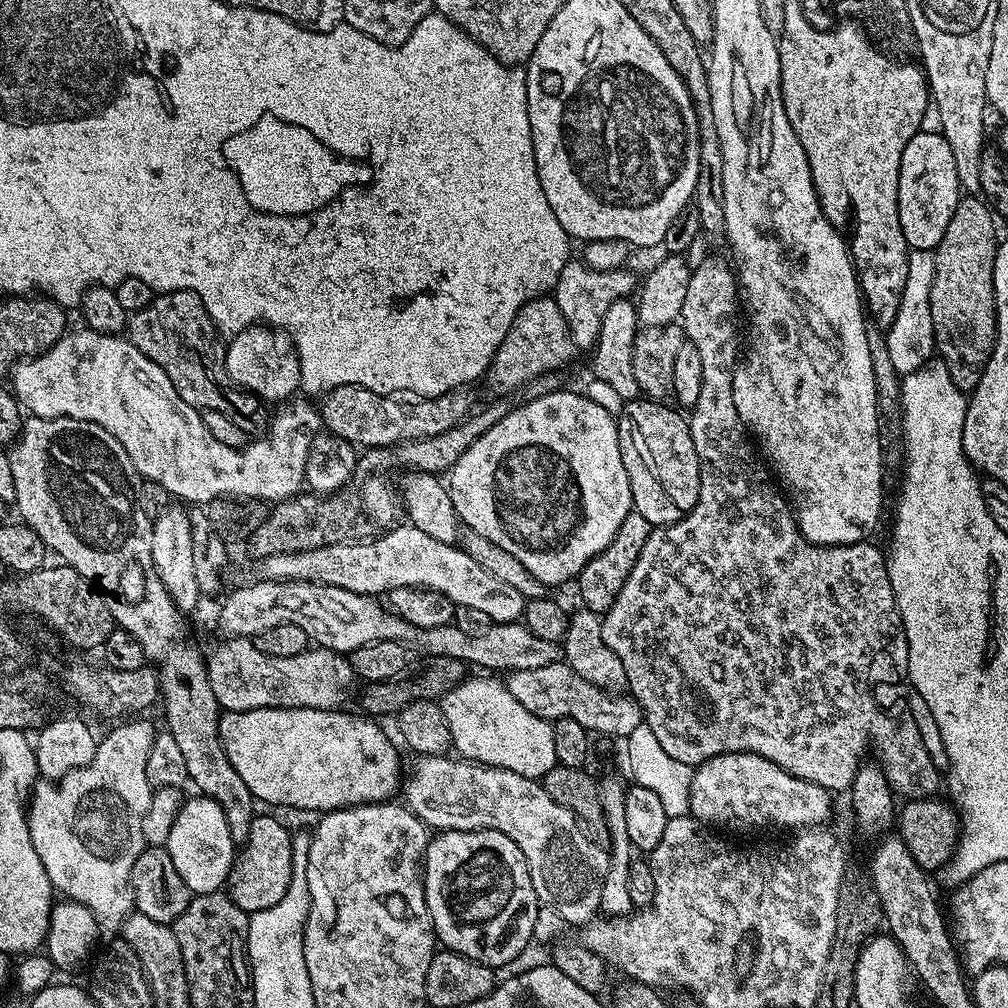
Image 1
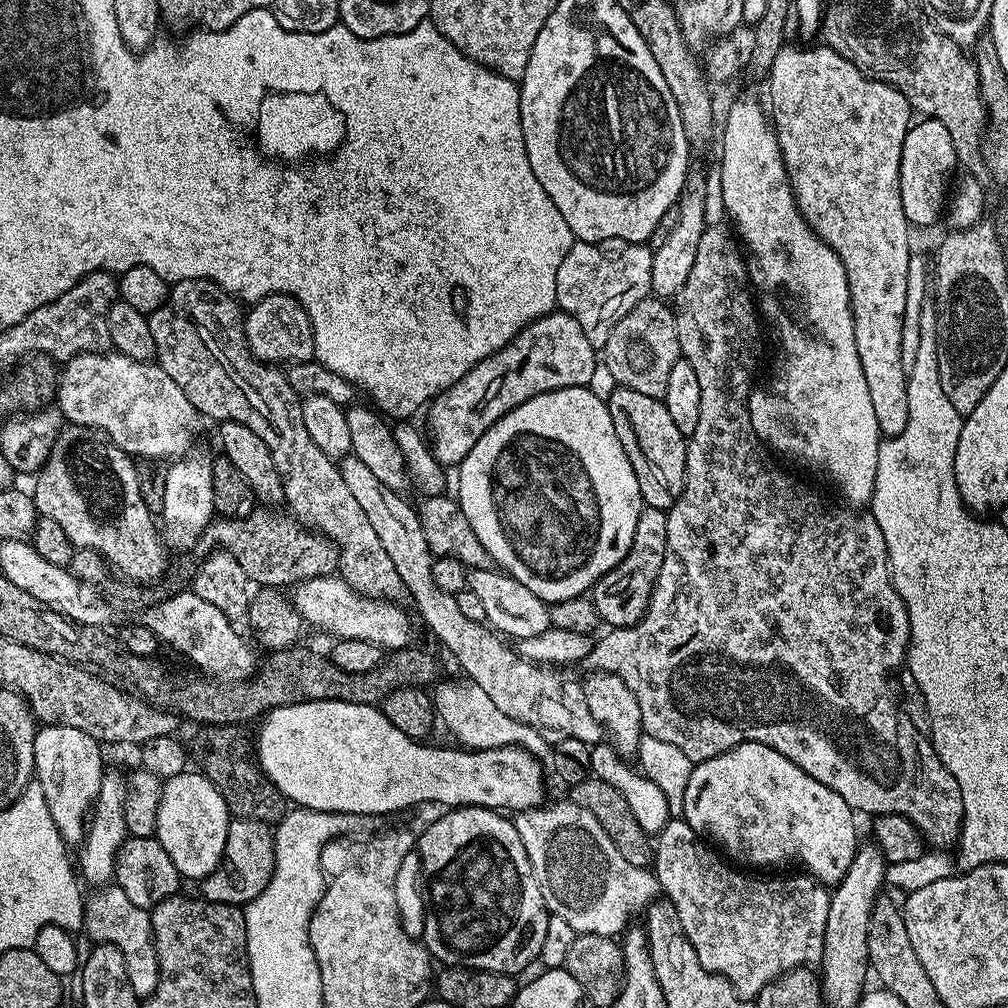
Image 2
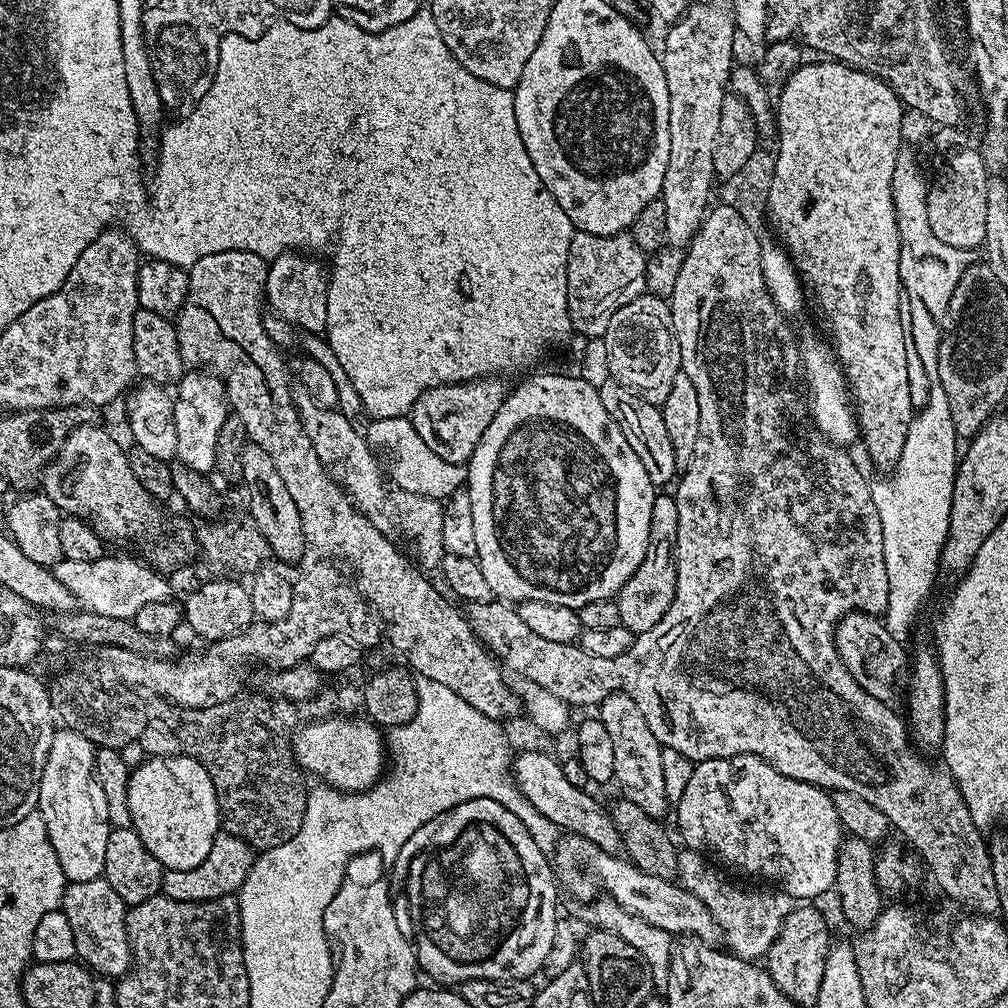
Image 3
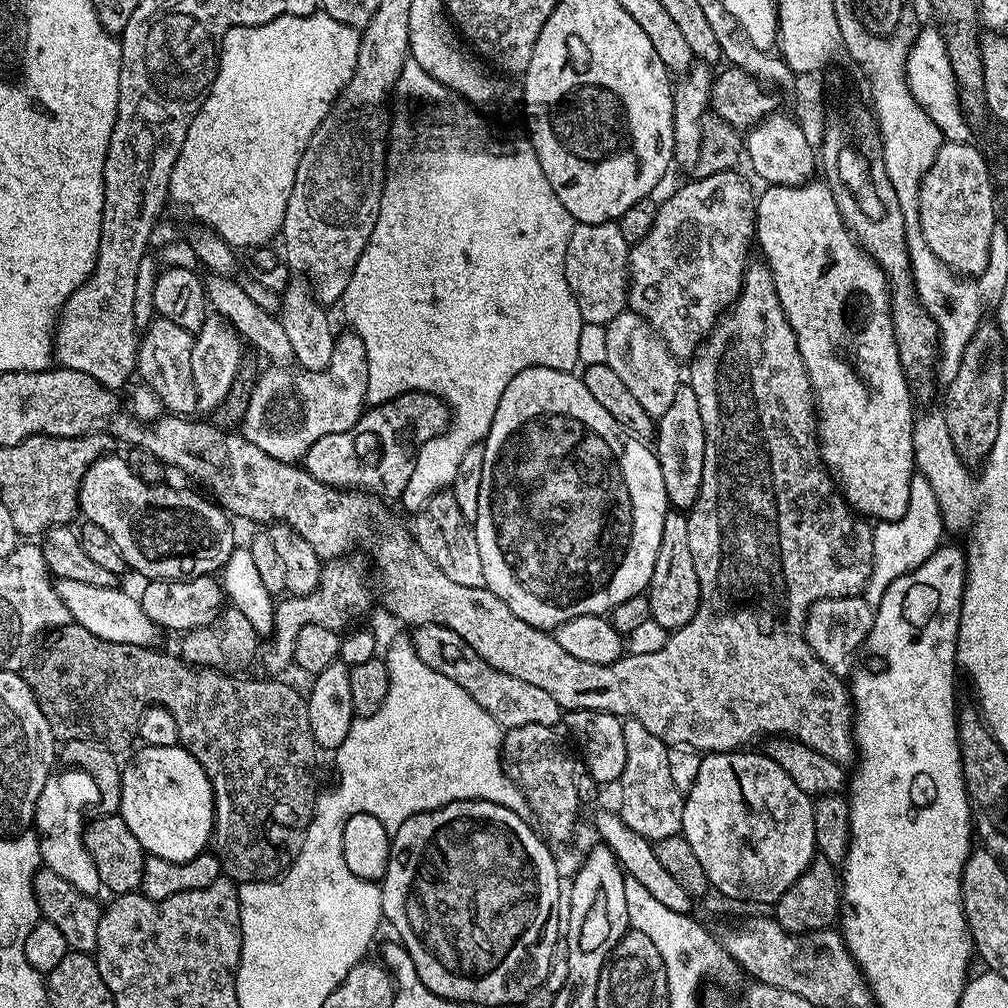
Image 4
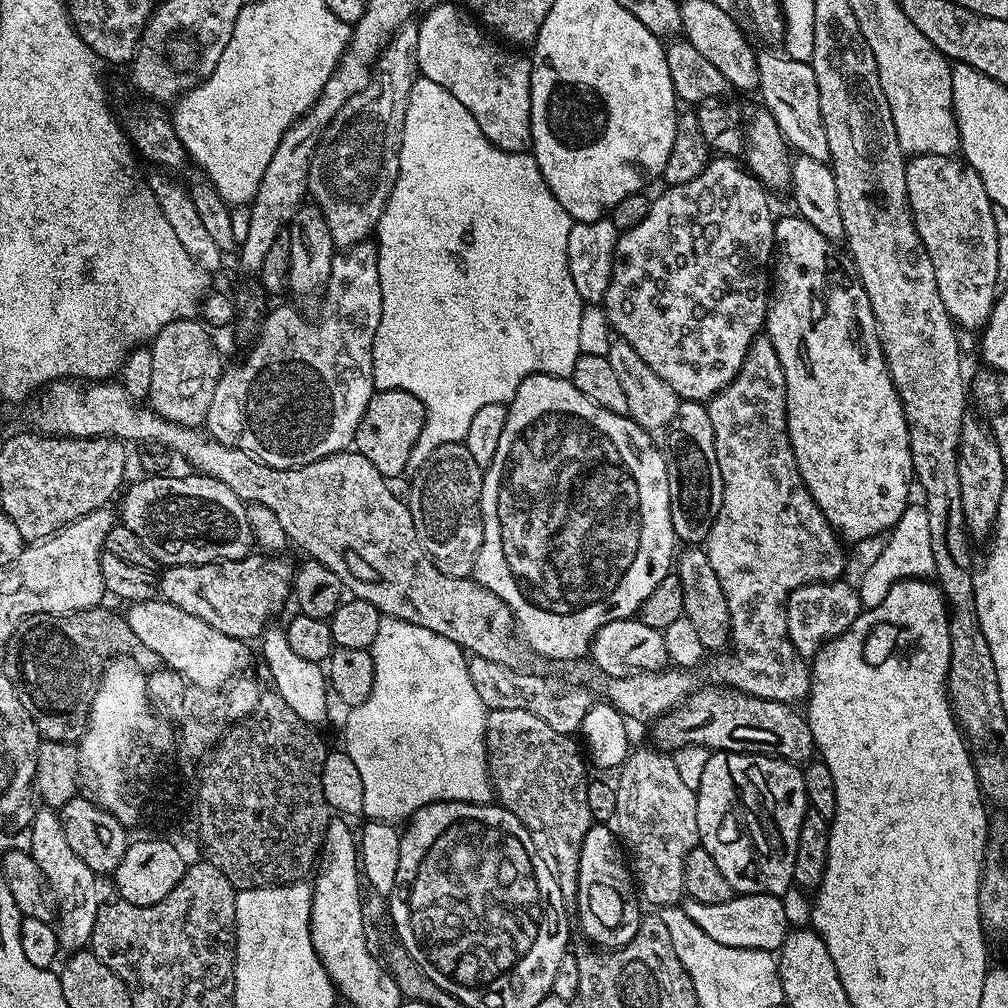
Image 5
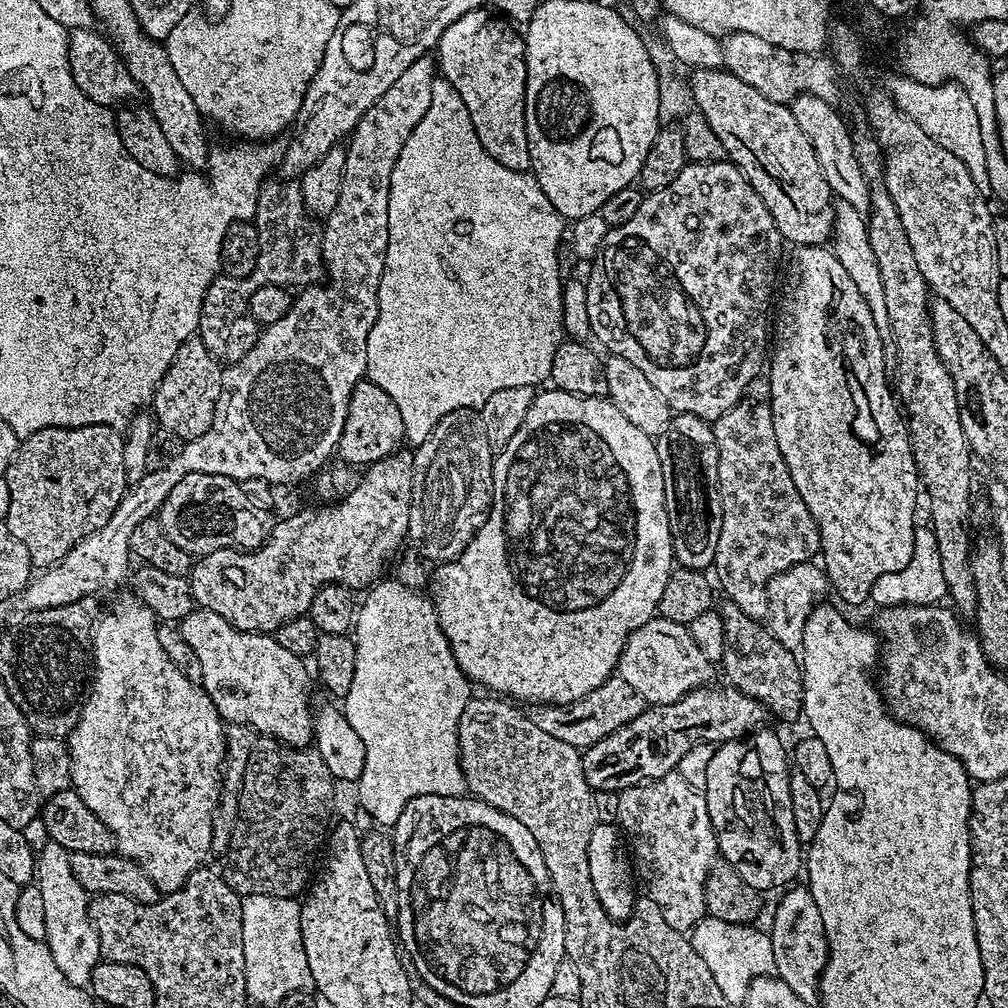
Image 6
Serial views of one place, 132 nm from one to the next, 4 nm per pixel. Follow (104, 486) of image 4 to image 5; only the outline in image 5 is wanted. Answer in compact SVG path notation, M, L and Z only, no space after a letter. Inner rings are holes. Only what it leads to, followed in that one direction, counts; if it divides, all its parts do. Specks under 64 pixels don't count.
M161 474L158 476L148 476L140 478L137 484L129 483L126 491L123 493L124 501L120 504L120 512L118 508L119 523L126 526L126 530L134 530L136 535L136 543L144 547L145 552L152 555L153 561L160 566L171 566L173 564L215 564L218 560L241 560L242 557L249 555L253 551L252 531L250 530L250 522L246 518L246 504L238 498L238 494L234 494L234 490L230 490L230 486L226 486L226 482L218 482L214 478L203 474L191 474L192 476L172 476L173 474Z

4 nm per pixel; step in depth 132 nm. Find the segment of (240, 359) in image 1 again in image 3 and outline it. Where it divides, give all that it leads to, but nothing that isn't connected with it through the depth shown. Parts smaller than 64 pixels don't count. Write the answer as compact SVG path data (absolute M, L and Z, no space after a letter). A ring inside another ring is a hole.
M289 250L269 263L263 293L266 297L267 307L285 319L296 330L323 333L328 327L326 322L328 272L319 262L321 263L319 259L313 258L303 251Z

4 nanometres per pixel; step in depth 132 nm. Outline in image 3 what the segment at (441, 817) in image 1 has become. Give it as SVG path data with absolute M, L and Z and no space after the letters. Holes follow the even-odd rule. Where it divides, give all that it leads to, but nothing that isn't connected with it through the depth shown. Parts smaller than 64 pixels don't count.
M569 835L567 839L568 845L559 849L560 868L558 864L554 872L557 881L562 882L563 891L565 888L566 891L573 892L580 900L595 901L596 892L605 888L609 892L607 895L621 908L667 932L697 936L705 942L715 941L715 936L717 939L716 919L708 907L679 883L646 874L627 859L619 860L619 855L602 850L594 846L594 842L581 840L579 836Z

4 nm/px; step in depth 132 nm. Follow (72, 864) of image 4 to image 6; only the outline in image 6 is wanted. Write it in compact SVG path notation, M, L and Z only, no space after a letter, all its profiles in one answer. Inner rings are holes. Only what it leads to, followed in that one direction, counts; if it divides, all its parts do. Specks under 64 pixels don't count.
M51 842L45 845L44 849L36 852L34 873L34 883L42 892L43 909L46 910L45 941L58 970L66 974L66 982L84 986L91 981L92 971L102 960L98 934L88 913L90 894L80 885L78 878L74 878L68 851Z

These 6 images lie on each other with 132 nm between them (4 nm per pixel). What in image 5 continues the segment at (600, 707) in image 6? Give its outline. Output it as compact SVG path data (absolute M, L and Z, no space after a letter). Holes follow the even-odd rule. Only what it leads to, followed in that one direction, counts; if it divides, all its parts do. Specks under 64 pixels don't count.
M469 655L468 669L470 682L474 682L474 690L478 690L478 698L482 698L485 709L526 710L534 714L534 718L542 718L542 722L558 730L558 734L572 736L579 733L582 718L586 718L586 710L594 703L594 697L584 688L563 688L544 676L535 676L532 670L502 666L490 662L490 658Z

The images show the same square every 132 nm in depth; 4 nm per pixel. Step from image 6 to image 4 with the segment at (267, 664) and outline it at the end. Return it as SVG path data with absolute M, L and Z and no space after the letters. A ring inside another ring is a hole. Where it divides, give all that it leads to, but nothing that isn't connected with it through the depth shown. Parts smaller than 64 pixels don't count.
M73 580L55 581L56 592L66 602L66 610L70 610L73 621L82 625L90 634L98 634L98 638L106 638L106 642L122 642L134 646L149 647L152 639L158 634L157 624L146 616L139 599L128 592L123 592L120 586L90 586L86 582Z

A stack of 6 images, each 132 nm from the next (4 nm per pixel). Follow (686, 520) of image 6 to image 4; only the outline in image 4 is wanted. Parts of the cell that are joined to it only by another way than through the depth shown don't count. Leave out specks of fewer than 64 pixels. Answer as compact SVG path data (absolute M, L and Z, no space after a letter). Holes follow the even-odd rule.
M681 383L674 402L658 418L654 428L654 451L662 466L662 482L666 482L668 503L676 510L691 510L702 490L702 470L706 462L706 430L698 410L698 394L691 383Z

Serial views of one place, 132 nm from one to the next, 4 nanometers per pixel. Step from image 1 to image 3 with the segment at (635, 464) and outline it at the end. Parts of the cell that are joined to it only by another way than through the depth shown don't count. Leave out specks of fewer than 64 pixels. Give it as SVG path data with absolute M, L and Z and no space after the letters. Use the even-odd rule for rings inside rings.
M611 378L599 389L602 406L606 406L610 418L618 422L618 426L634 446L634 454L638 454L642 466L646 466L646 474L650 474L650 482L657 486L668 483L671 485L677 479L678 465L674 446L670 442L670 433L666 431L666 422L662 418L660 408L646 402L637 392L632 392L627 386Z

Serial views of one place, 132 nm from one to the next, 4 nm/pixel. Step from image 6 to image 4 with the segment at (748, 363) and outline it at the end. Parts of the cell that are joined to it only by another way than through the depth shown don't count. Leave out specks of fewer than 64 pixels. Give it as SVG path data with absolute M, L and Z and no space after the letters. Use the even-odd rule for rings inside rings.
M739 171L723 172L722 174L710 174L710 178L701 180L689 179L689 184L684 184L669 200L659 201L660 209L658 218L654 220L654 227L642 242L631 245L628 253L628 308L637 312L646 322L650 322L652 329L656 331L666 342L666 346L672 351L672 355L677 358L692 358L697 355L698 349L703 345L707 335L716 327L716 321L735 304L740 297L740 291L744 285L744 274L748 271L750 257L748 251L754 248L756 238L756 202L757 197L752 196L752 188L739 176Z

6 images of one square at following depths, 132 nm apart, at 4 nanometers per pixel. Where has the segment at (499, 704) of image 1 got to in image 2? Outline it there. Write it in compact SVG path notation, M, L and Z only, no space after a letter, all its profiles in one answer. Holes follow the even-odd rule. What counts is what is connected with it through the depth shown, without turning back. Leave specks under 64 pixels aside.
M440 682L434 688L434 707L439 723L441 725L444 723L460 739L457 741L463 747L475 750L477 748L514 746L526 749L537 758L543 757L543 752L545 755L546 742L542 738L542 734L538 734L538 730L502 714L502 710L498 710L498 706L494 706L491 698L482 691L482 686L471 682L463 683L443 684Z

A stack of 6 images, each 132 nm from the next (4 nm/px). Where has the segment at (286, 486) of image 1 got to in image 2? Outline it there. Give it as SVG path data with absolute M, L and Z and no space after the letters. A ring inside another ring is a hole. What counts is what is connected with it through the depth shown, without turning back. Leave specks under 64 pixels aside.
M115 350L83 352L59 369L56 386L54 404L67 423L106 433L129 456L164 462L167 456L189 455L198 413L159 364L126 358Z

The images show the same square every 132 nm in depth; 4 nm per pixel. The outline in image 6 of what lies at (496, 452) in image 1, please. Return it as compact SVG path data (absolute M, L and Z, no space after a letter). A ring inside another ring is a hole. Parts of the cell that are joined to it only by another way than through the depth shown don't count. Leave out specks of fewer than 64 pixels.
M544 390L535 393L529 413L526 415L526 420L519 427L518 432L505 443L504 448L499 449L498 455L495 457L492 465L492 508L488 511L486 522L476 531L476 537L468 543L466 550L462 550L462 554L457 560L445 560L435 565L436 573L432 576L432 592L430 591L430 599L434 610L438 614L438 622L440 623L442 634L446 634L446 642L450 642L450 650L454 654L458 666L464 671L464 675L468 677L469 681L473 685L481 684L484 687L481 689L487 690L489 693L499 694L501 697L511 698L516 702L525 700L528 706L538 704L572 704L574 701L582 699L586 694L590 694L592 690L598 690L598 686L602 686L602 682L610 679L617 671L620 655L630 638L630 634L634 634L634 630L638 630L643 624L650 622L657 615L660 599L662 598L662 589L666 587L666 578L674 567L672 539L670 538L670 526L668 525L666 502L664 501L662 462L658 458L656 440L651 436L642 434L642 430L638 430L638 426L631 424L626 419L626 414L622 414L622 410L618 410L618 406L614 406L612 401L605 397L575 396L569 392L561 392L559 390L551 390L552 392L541 391Z

